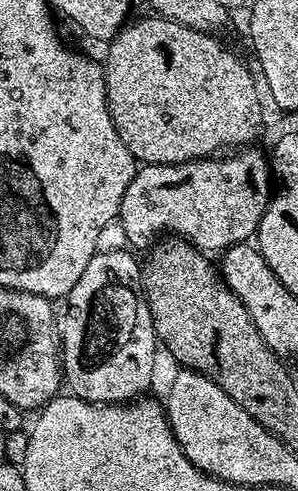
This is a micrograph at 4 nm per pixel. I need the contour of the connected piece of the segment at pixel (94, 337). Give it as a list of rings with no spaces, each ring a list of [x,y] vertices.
[[[98,250],[91,261],[87,261],[83,277],[75,281],[75,289],[71,289],[65,296],[65,312],[59,315],[63,379],[72,394],[79,399],[86,399],[88,403],[127,403],[144,396],[148,392],[145,390],[153,383],[153,366],[157,363],[159,340],[149,307],[135,286],[142,264],[133,256],[136,254],[132,250],[124,250]]]

